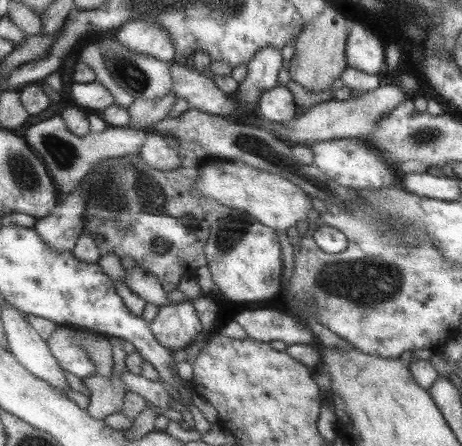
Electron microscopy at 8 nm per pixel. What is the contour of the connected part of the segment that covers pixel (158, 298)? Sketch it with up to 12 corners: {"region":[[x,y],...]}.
{"region":[[135,265],[125,286],[146,303],[170,303],[156,276]]}

